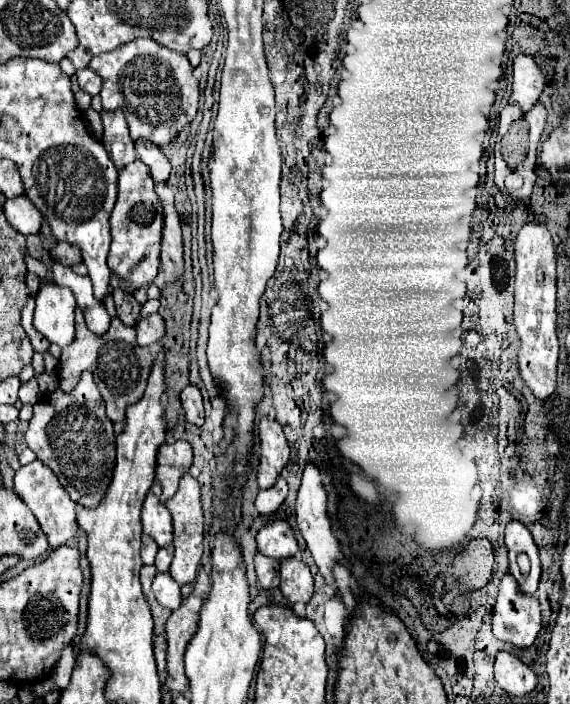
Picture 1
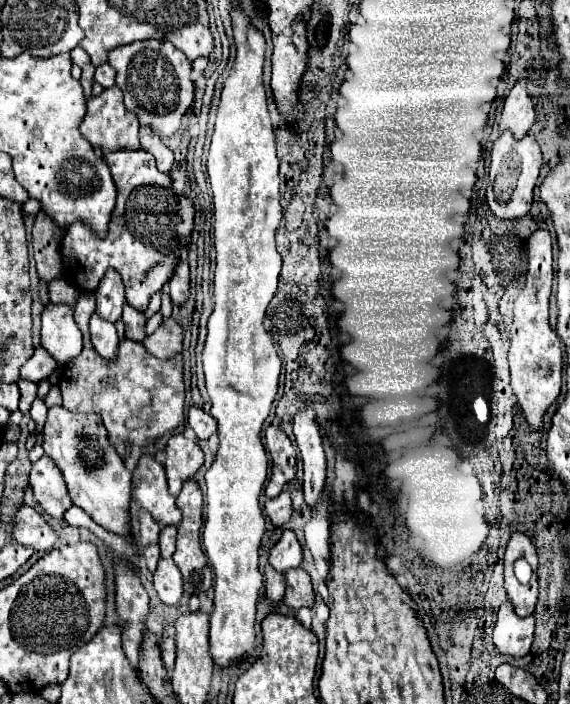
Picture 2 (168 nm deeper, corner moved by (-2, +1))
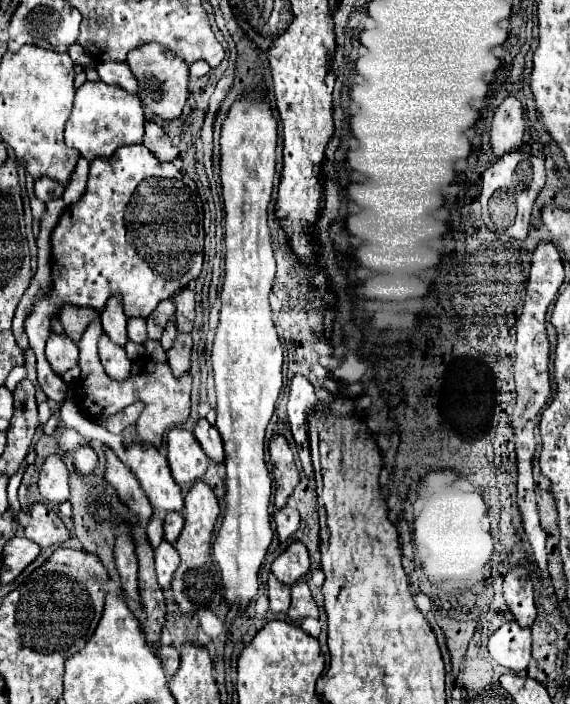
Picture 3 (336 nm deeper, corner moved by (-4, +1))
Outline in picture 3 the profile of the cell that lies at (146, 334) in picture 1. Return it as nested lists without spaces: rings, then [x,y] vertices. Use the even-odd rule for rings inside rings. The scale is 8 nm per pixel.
[[[177,332],[173,348],[167,352],[167,364],[171,366],[175,378],[181,378],[185,372],[191,370],[191,348],[193,348],[191,334]]]

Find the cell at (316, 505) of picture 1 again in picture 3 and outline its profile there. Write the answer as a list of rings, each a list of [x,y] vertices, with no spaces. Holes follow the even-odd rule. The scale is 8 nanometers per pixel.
[[[301,374],[293,376],[289,386],[289,402],[287,402],[287,414],[289,414],[289,426],[295,440],[295,446],[299,450],[299,458],[303,464],[303,470],[309,474],[313,472],[311,454],[309,454],[309,438],[307,438],[307,412],[311,406],[317,406],[317,394],[315,386]]]

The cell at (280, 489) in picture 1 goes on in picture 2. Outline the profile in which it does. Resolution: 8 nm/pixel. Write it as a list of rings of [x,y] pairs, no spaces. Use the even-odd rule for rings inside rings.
[[[283,490],[277,498],[273,500],[265,500],[265,514],[271,518],[271,522],[275,526],[283,526],[289,516],[291,516],[291,498],[289,498],[289,492]]]

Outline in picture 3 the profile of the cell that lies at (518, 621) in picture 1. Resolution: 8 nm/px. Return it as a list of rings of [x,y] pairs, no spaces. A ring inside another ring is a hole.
[[[517,622],[503,624],[489,638],[489,652],[503,668],[513,672],[525,670],[531,660],[531,630],[521,628]]]

